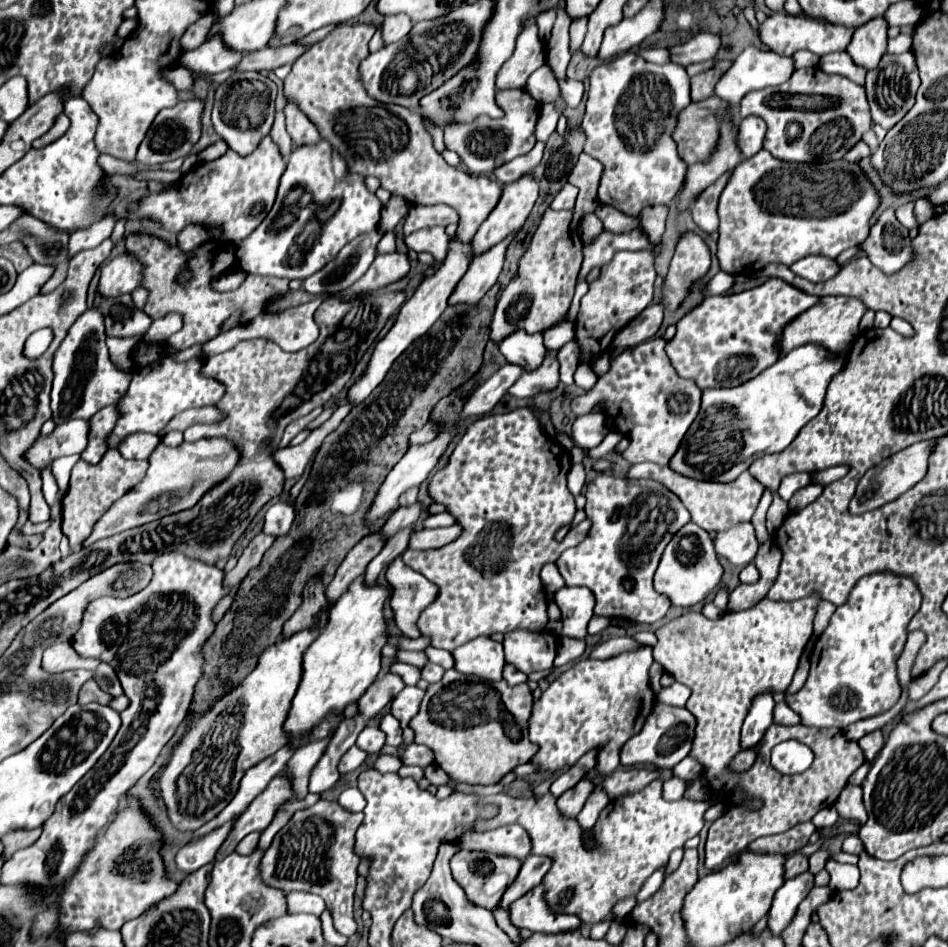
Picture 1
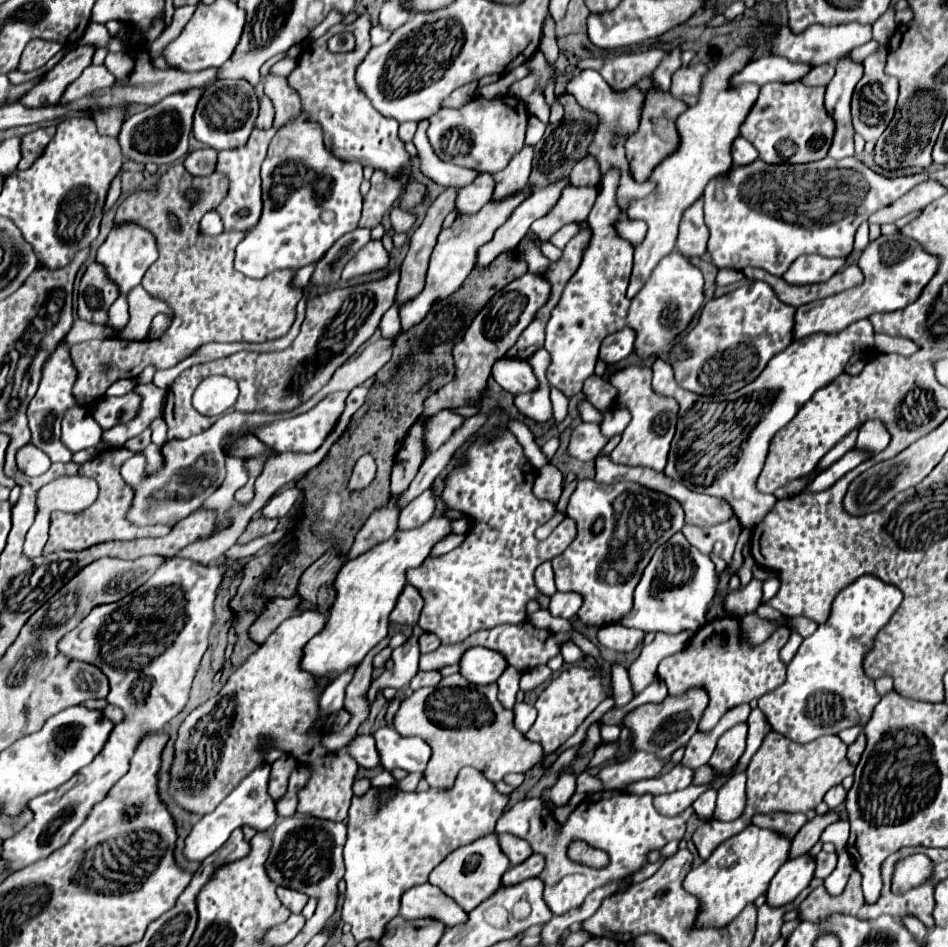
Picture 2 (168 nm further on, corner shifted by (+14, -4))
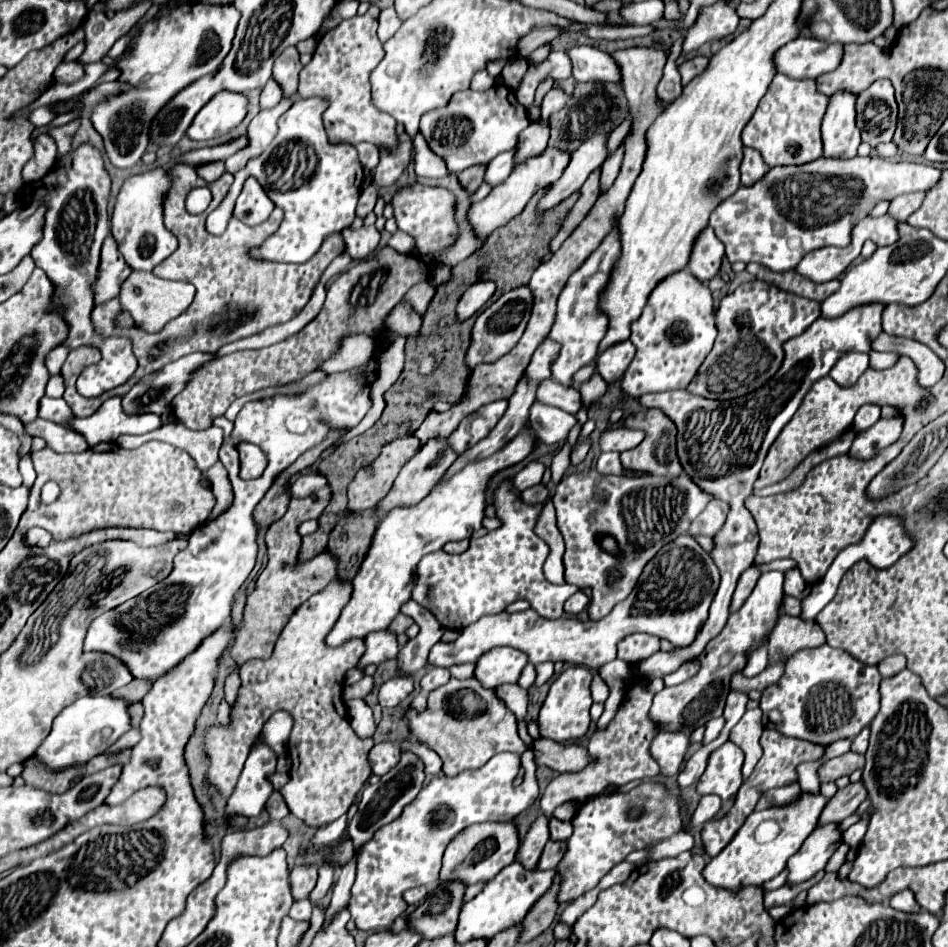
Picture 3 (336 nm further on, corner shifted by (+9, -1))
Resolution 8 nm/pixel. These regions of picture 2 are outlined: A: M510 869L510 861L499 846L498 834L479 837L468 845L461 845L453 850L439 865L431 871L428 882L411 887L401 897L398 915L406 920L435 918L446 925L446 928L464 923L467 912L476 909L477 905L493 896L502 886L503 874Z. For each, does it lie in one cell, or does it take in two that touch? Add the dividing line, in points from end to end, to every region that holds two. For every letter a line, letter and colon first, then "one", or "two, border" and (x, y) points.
A: two, border (428, 882), (436, 886), (446, 896), (452, 898), (466, 912)

